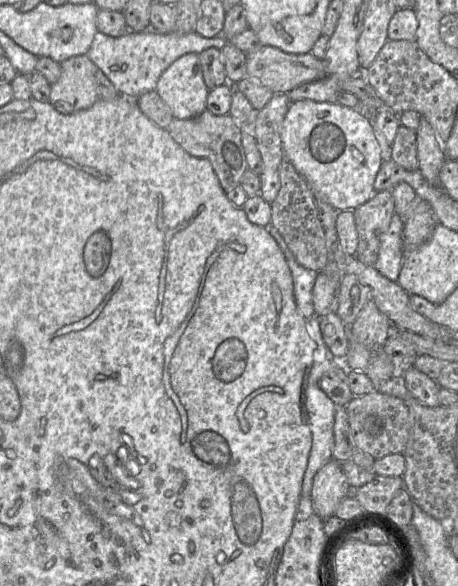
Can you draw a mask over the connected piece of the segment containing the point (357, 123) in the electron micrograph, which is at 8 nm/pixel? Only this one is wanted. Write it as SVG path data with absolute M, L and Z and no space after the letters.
M309 99L298 100L290 103L281 127L281 142L285 159L287 159L296 171L306 180L315 196L320 196L337 211L354 210L366 203L375 193L374 182L382 164L382 151L373 130L373 118L359 108L345 107L337 102L316 102Z

